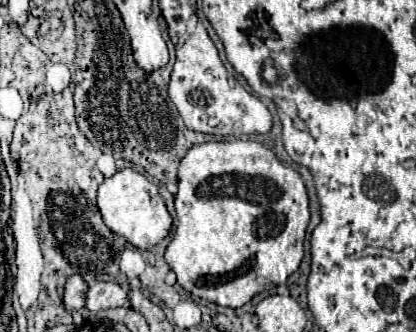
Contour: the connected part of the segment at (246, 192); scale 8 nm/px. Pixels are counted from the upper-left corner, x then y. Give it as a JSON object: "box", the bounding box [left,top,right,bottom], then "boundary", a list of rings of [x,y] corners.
{"box":[165,139,311,309],"boundary":[[[253,139],[193,145],[181,159],[177,177],[177,231],[165,251],[165,261],[185,291],[209,303],[237,309],[253,295],[286,283],[289,275],[299,269],[305,231],[311,219],[309,195],[301,175],[293,167],[283,165],[269,147]]]}

